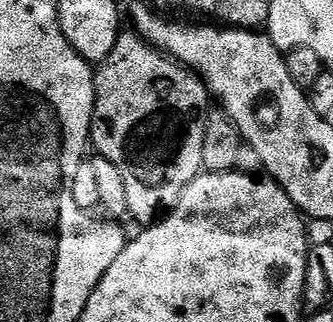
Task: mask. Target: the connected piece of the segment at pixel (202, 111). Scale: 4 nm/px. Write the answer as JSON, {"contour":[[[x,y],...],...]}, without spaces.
{"contour":[[[125,29],[118,34],[111,53],[96,68],[93,88],[92,150],[94,147],[100,158],[111,161],[123,176],[127,185],[128,218],[141,223],[137,225],[148,225],[166,209],[172,208],[187,184],[202,174],[203,125],[211,110],[209,88],[196,71],[190,71],[176,59],[170,59],[133,29]]]}

